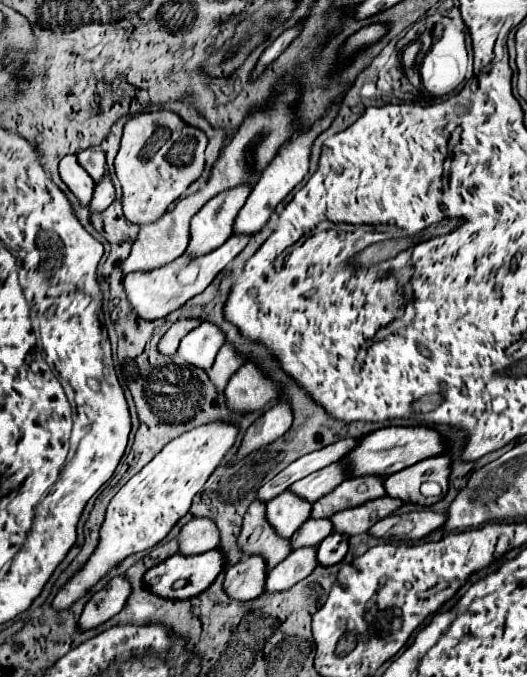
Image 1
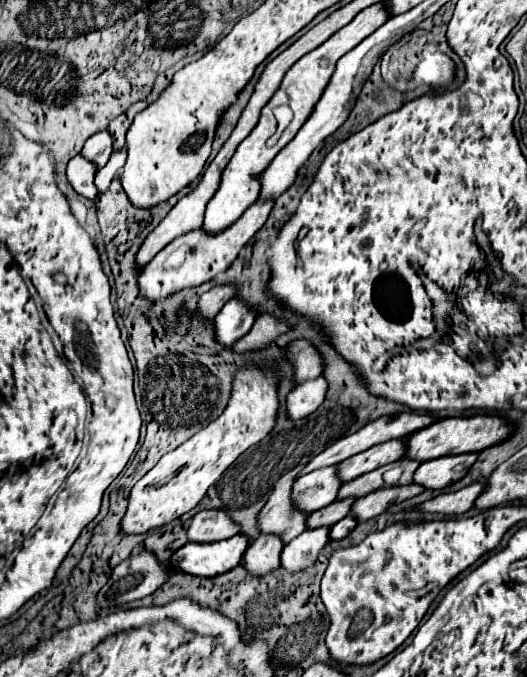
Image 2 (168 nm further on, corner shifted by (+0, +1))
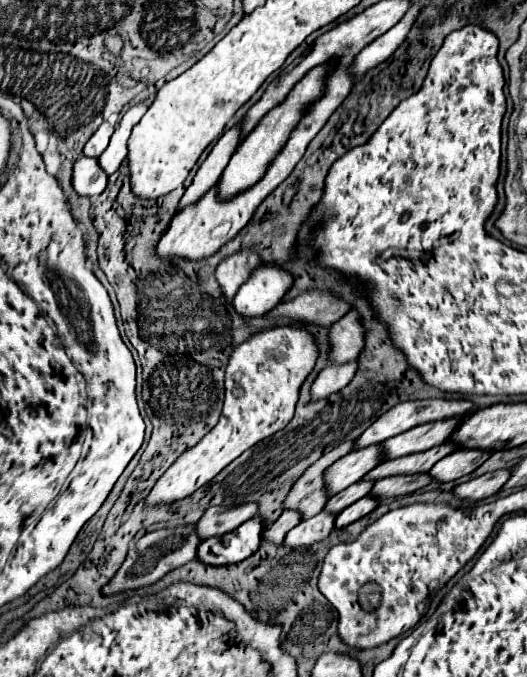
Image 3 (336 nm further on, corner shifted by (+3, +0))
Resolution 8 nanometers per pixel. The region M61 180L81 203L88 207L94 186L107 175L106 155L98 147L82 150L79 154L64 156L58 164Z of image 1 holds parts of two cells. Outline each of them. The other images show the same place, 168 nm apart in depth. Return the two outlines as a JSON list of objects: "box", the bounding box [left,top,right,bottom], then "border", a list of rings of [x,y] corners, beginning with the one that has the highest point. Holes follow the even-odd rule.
[{"box":[77,147,107,183],"border":[[[93,147],[82,150],[77,154],[77,158],[79,164],[96,183],[101,182],[107,175],[106,155],[100,148]]]},{"box":[58,154,96,208],"border":[[[75,154],[64,156],[58,166],[63,183],[79,199],[80,206],[87,208],[90,204],[96,182],[83,169],[83,166],[79,164],[77,155]]]}]

